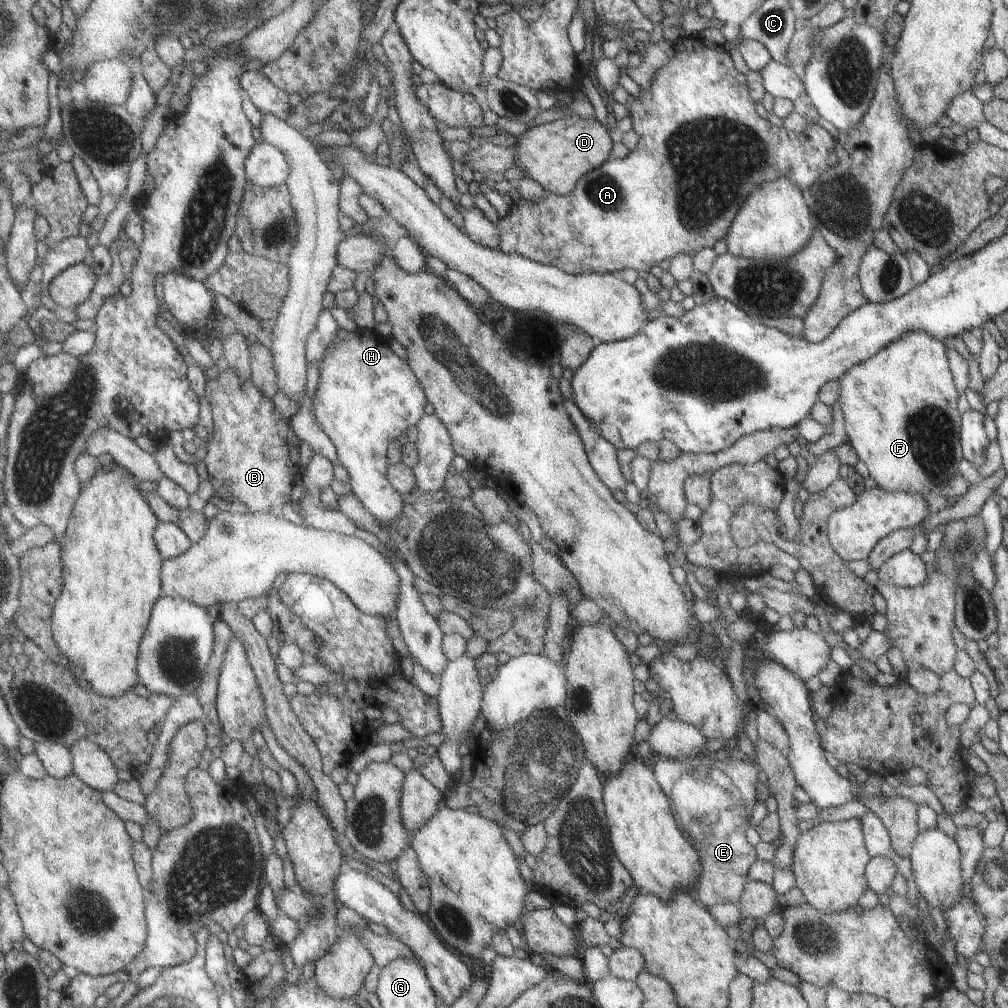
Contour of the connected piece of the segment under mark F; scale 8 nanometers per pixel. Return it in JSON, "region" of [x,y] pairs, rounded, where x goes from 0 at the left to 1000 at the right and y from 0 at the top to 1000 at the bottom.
{"region":[[[903,327],[861,357],[847,361],[829,377],[829,400],[833,401],[841,439],[876,486],[918,491],[927,486],[931,488],[935,480],[951,470],[950,461],[955,455],[951,438],[953,410],[949,405],[951,391],[941,365],[939,347],[937,340],[921,329]]]}

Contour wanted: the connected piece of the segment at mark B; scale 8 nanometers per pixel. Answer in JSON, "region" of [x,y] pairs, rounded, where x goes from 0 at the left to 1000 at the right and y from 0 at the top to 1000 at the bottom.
{"region":[[[227,365],[216,371],[216,375],[206,377],[204,395],[211,405],[213,429],[206,442],[203,458],[208,476],[220,478],[216,480],[216,490],[229,491],[232,496],[242,499],[249,508],[262,508],[276,513],[282,513],[282,504],[286,498],[291,499],[292,483],[301,473],[301,463],[298,459],[298,440],[300,437],[290,423],[290,414],[277,417],[272,411],[272,397],[262,387],[254,383],[252,377],[240,377],[238,371]]]}

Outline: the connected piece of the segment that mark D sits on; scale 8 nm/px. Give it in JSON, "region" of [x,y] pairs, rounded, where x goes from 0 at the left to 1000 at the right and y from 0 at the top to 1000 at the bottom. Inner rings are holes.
{"region":[[[569,113],[558,115],[544,123],[528,125],[514,137],[509,147],[512,153],[511,165],[518,171],[524,171],[523,180],[528,177],[548,192],[563,193],[579,173],[597,165],[603,159],[608,140],[601,124],[597,124],[591,117],[584,119]]]}

